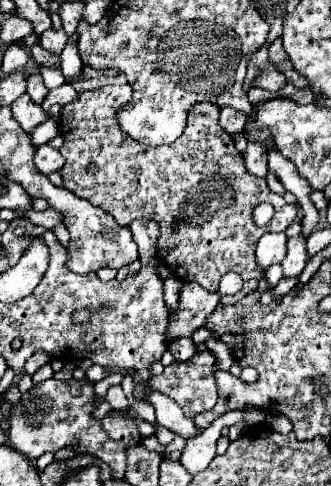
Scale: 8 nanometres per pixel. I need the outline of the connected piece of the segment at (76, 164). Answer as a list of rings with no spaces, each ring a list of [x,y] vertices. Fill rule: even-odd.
[[[83,68],[83,74],[77,80],[71,80],[77,98],[61,108],[59,116],[59,134],[63,136],[63,146],[59,152],[67,160],[61,168],[63,186],[87,198],[91,204],[109,212],[117,224],[129,226],[137,218],[151,218],[159,224],[159,244],[157,256],[165,268],[169,268],[179,280],[193,280],[209,292],[219,290],[219,282],[227,272],[237,272],[243,278],[243,288],[233,296],[221,296],[225,306],[237,304],[241,298],[257,290],[257,262],[253,260],[253,248],[265,232],[283,232],[297,218],[297,208],[287,204],[283,196],[277,196],[267,190],[265,180],[249,176],[243,166],[243,156],[237,152],[231,134],[219,126],[219,108],[209,102],[195,104],[189,110],[185,132],[169,146],[143,146],[125,134],[117,122],[117,112],[131,100],[131,86],[125,82],[125,76],[117,70],[93,70]],[[259,202],[271,202],[275,208],[273,220],[259,228],[251,220],[251,212]]]

